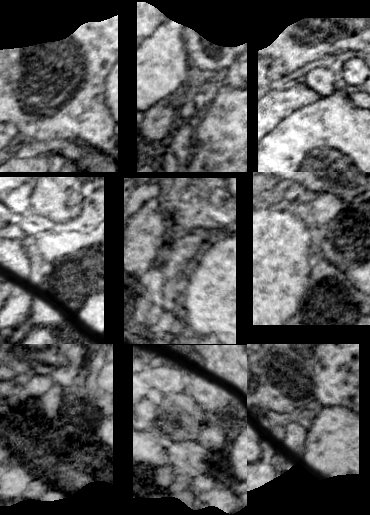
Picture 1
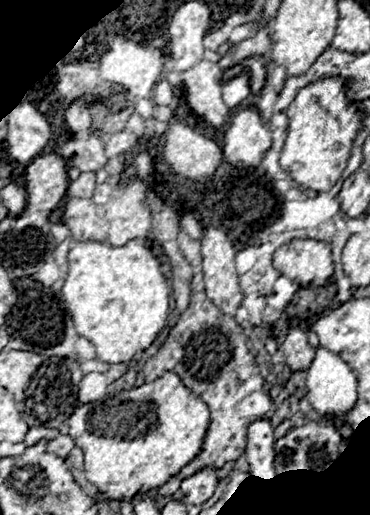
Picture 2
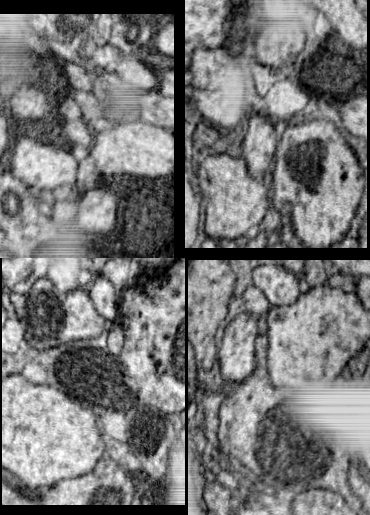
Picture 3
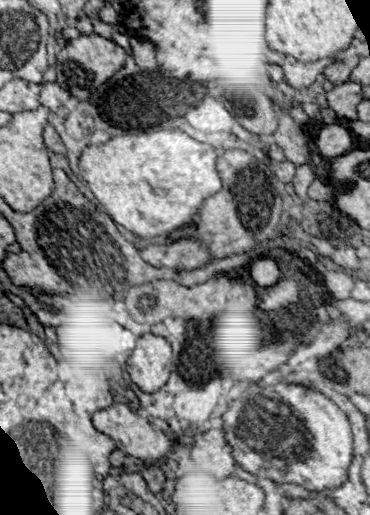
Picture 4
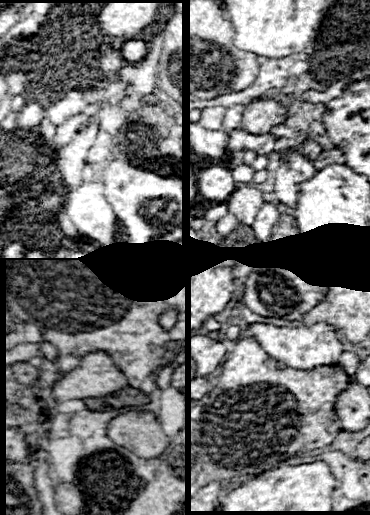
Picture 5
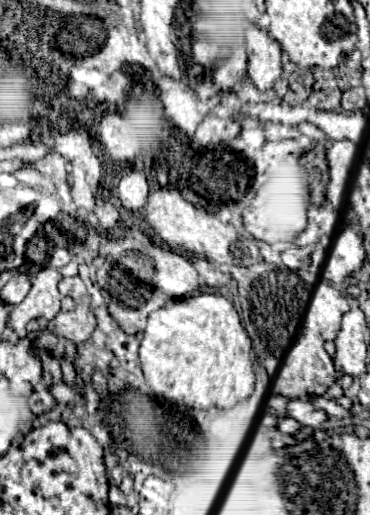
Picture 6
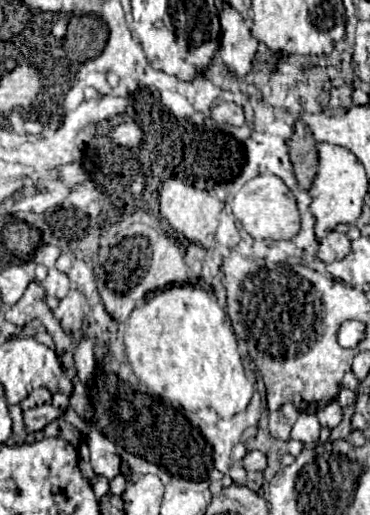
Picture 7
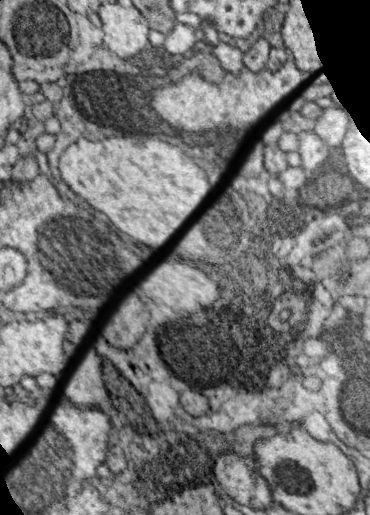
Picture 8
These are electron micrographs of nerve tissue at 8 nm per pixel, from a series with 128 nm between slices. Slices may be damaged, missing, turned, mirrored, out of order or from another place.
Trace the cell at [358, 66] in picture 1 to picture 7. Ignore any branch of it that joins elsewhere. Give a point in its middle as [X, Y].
[307, 428]

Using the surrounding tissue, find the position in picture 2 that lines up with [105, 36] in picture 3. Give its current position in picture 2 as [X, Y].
[91, 173]

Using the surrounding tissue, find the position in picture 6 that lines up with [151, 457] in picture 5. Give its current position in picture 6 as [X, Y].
[243, 222]

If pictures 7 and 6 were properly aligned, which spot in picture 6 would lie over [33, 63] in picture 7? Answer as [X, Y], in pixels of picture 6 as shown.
[36, 56]

